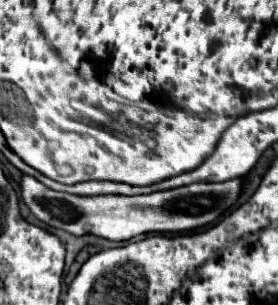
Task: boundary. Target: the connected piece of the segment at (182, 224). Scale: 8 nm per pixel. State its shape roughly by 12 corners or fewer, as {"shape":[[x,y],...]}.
{"shape":[[22,174],[44,224],[124,242],[188,232],[232,208],[246,178],[146,196],[74,196]]}

